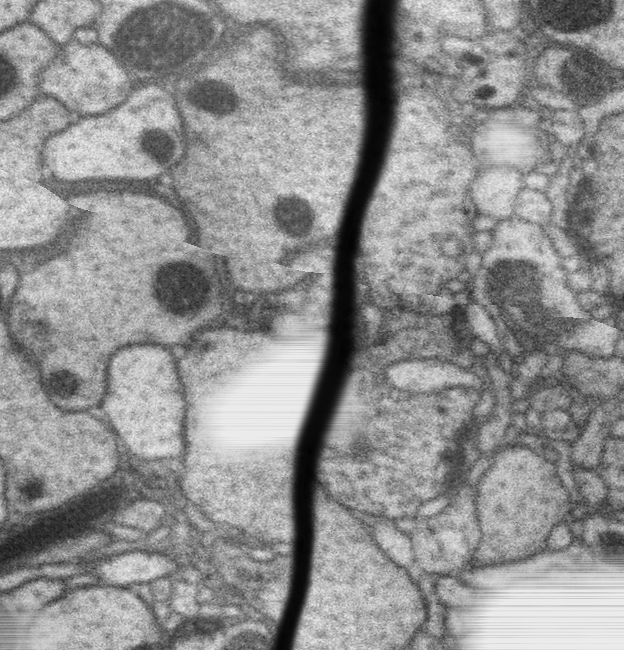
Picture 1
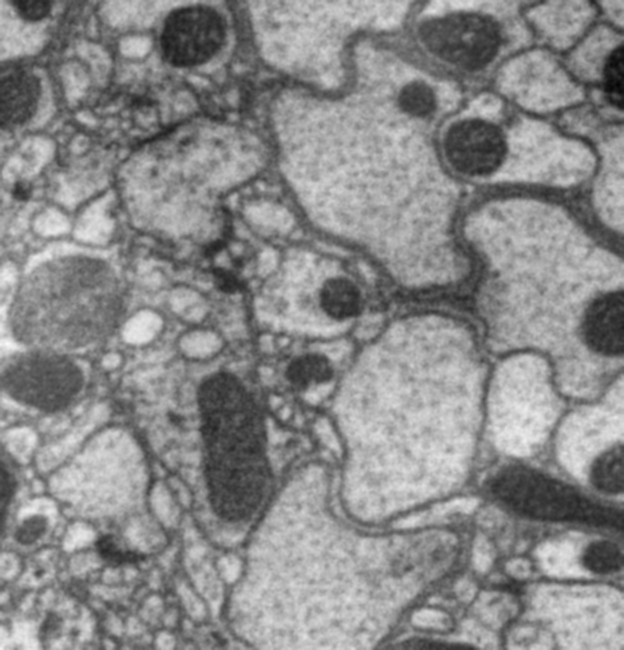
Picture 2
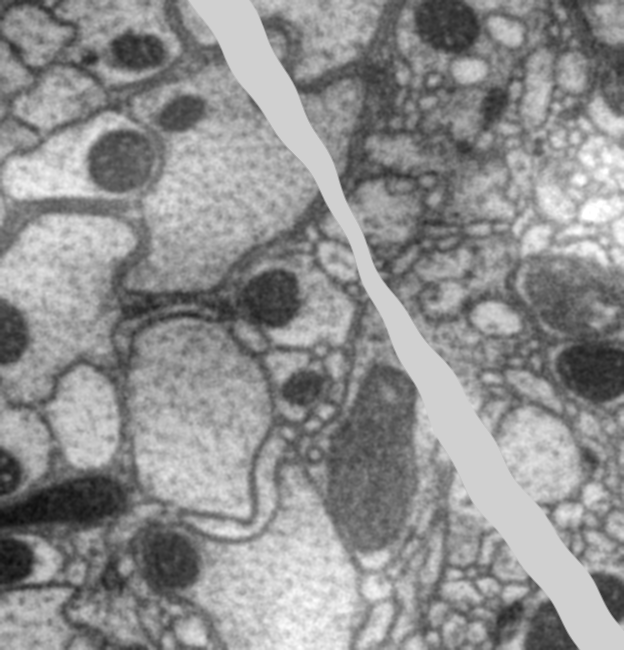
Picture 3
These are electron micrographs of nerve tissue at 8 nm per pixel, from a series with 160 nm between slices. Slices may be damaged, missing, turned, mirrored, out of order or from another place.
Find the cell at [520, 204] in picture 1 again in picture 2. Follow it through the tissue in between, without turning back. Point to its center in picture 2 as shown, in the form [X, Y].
[50, 223]

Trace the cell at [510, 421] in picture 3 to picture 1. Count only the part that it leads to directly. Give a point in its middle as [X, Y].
[520, 500]

